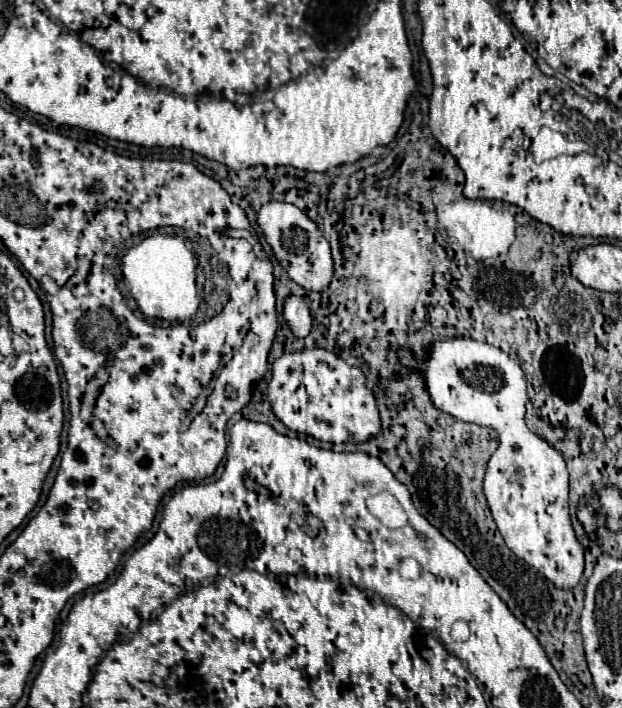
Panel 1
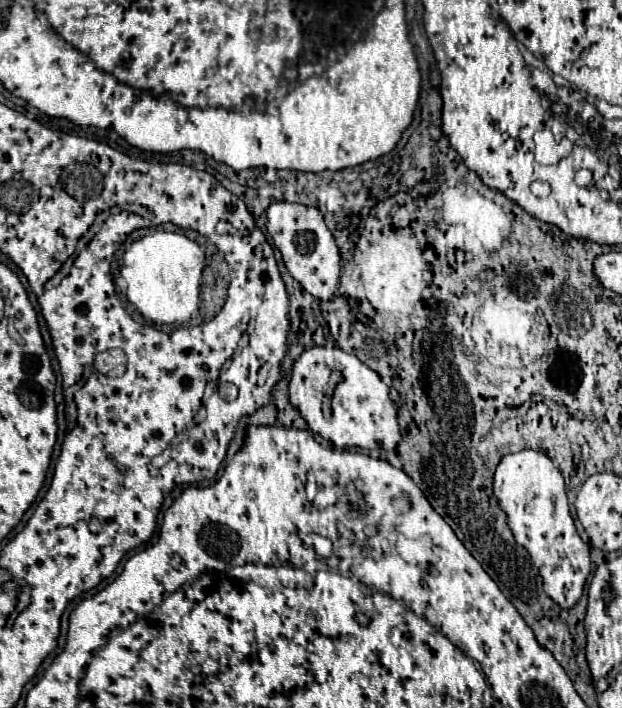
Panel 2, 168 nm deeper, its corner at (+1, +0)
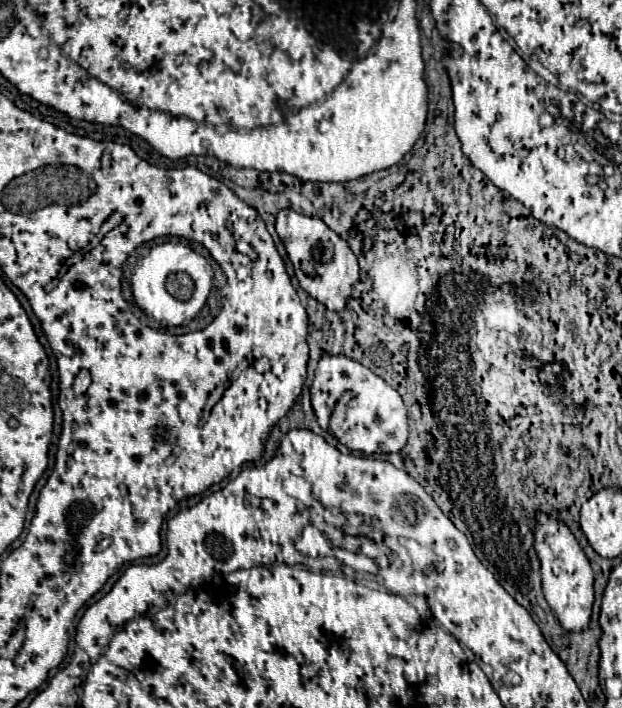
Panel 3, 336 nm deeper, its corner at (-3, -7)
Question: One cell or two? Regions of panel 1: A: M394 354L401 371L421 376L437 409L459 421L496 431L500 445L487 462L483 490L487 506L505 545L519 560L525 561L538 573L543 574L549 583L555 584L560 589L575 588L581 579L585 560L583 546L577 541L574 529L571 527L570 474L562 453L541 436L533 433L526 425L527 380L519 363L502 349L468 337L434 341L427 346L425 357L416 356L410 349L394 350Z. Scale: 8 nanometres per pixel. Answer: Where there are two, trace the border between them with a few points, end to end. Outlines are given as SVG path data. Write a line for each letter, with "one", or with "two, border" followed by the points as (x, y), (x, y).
A: one

